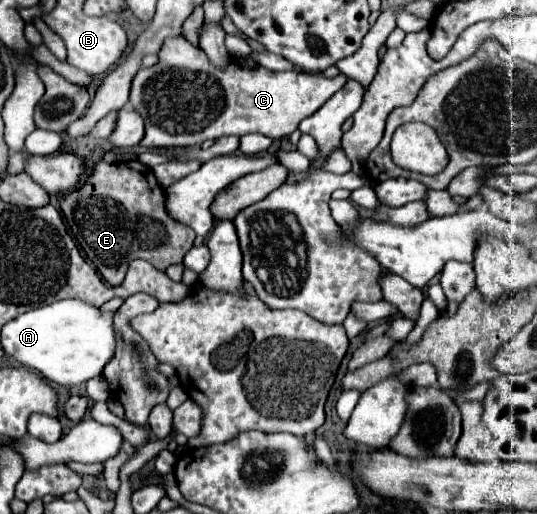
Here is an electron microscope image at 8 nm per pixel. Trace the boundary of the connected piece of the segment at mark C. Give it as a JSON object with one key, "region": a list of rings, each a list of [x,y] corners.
{"region":[[[168,38],[158,52],[160,62],[152,68],[138,70],[132,80],[130,104],[136,112],[142,114],[146,122],[146,136],[140,142],[146,148],[172,148],[172,146],[196,146],[210,138],[220,136],[244,136],[250,132],[264,134],[268,138],[284,138],[290,136],[298,124],[312,116],[330,96],[334,96],[346,84],[346,76],[338,74],[334,78],[324,78],[320,74],[302,74],[302,72],[272,72],[266,68],[242,68],[240,60],[234,58],[224,70],[212,66],[202,52],[202,48],[194,48],[184,38]]]}

